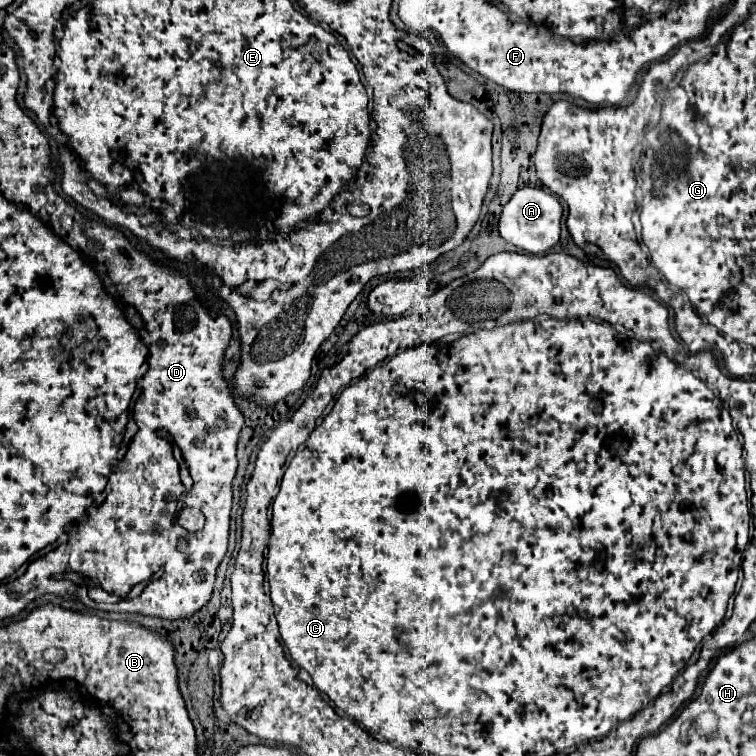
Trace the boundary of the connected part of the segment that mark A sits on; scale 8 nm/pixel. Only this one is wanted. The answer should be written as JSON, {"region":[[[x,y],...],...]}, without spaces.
{"region":[[[522,187],[514,193],[514,197],[504,207],[500,221],[498,221],[498,231],[500,231],[502,239],[506,239],[508,243],[512,243],[528,253],[542,255],[558,243],[560,219],[562,219],[562,205],[558,203],[558,199],[554,195],[550,195],[538,187]]]}

